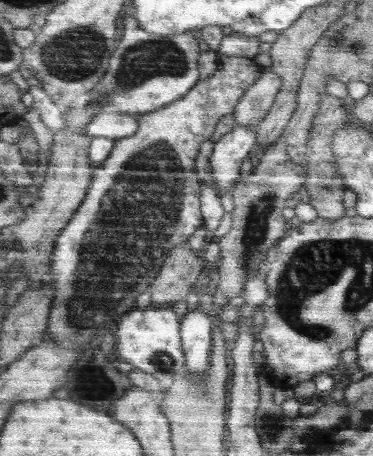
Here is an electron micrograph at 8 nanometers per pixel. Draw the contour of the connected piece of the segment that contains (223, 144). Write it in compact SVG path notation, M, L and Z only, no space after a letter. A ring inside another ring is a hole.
M236 125L234 131L215 143L215 150L210 158L210 175L221 192L222 206L226 212L236 210L236 201L230 187L236 185L240 175L240 166L249 156L254 144L258 143L257 130L250 125Z

